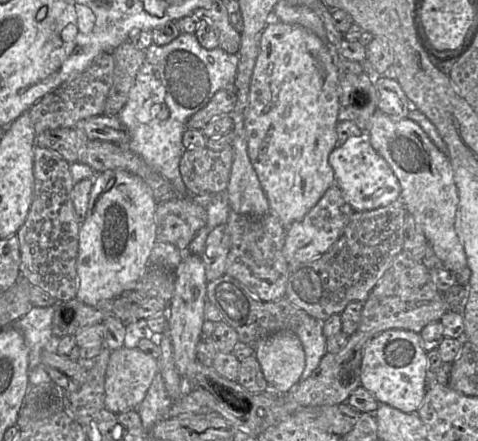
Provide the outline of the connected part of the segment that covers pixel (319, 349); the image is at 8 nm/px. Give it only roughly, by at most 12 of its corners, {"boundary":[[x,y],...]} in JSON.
{"boundary":[[305,318],[294,333],[302,343],[301,381],[319,366],[326,352],[323,322]]}

